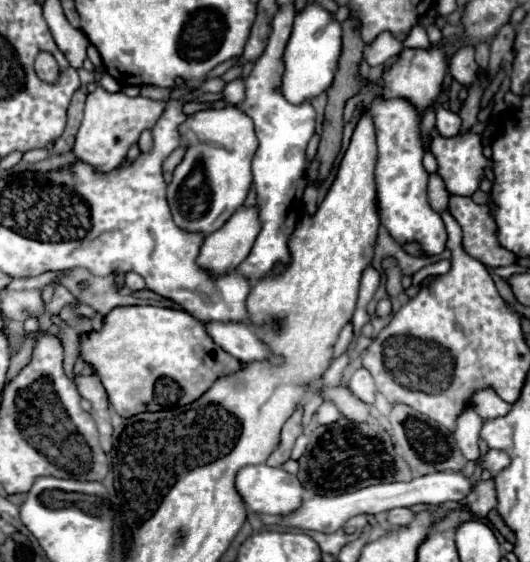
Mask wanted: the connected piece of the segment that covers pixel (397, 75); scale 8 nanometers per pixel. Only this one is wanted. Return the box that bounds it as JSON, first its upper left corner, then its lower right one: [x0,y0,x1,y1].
[384,46,456,112]

